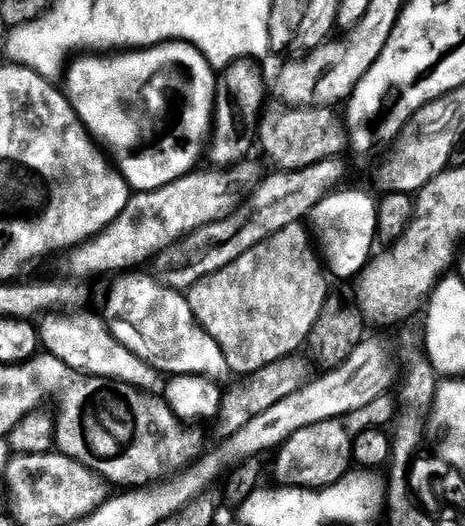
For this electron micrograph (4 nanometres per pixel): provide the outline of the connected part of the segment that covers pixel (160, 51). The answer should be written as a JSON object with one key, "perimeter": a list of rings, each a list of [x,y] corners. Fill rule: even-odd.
{"perimeter":[[[166,41],[150,49],[113,56],[116,57],[113,61],[107,61],[104,55],[83,57],[86,58],[82,61],[73,60],[67,70],[66,96],[74,103],[84,128],[97,142],[103,143],[106,149],[108,144],[107,152],[115,168],[120,170],[127,181],[129,190],[149,193],[174,183],[199,166],[196,164],[203,153],[205,156],[214,129],[218,73],[193,45],[186,41]]]}

